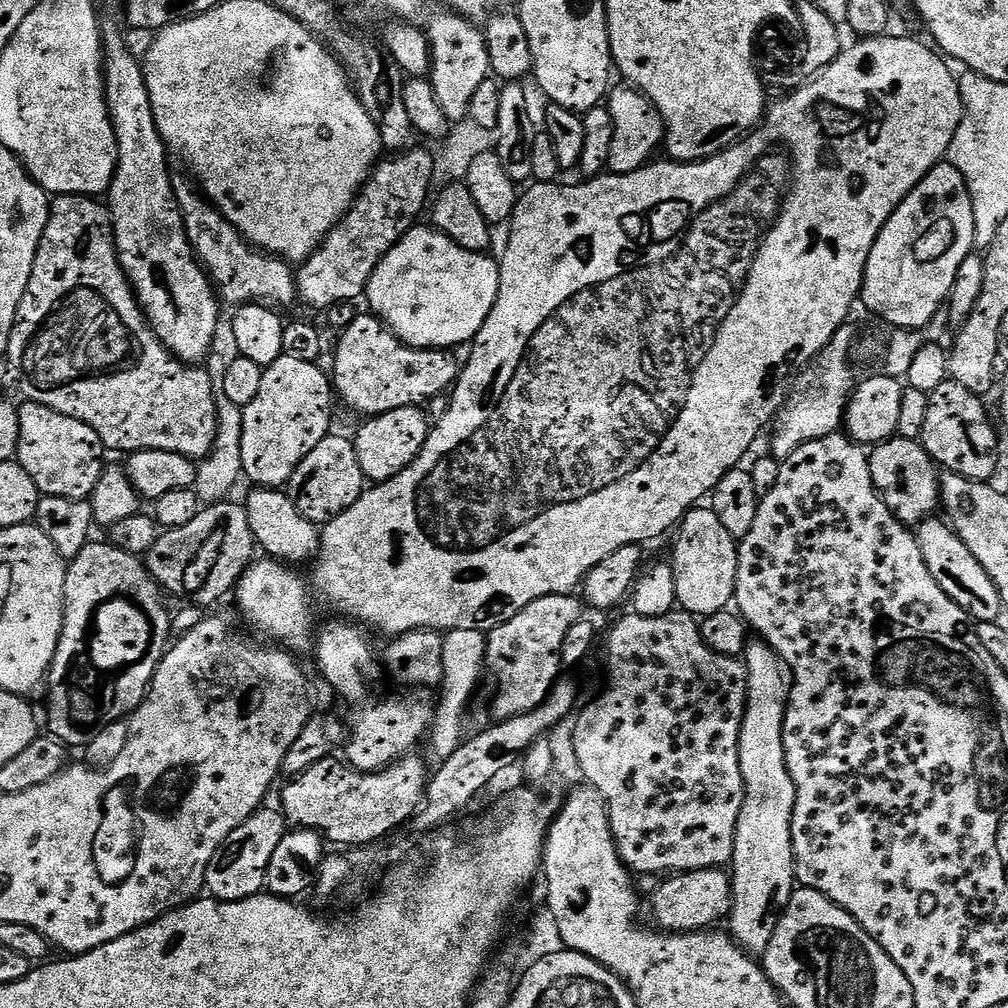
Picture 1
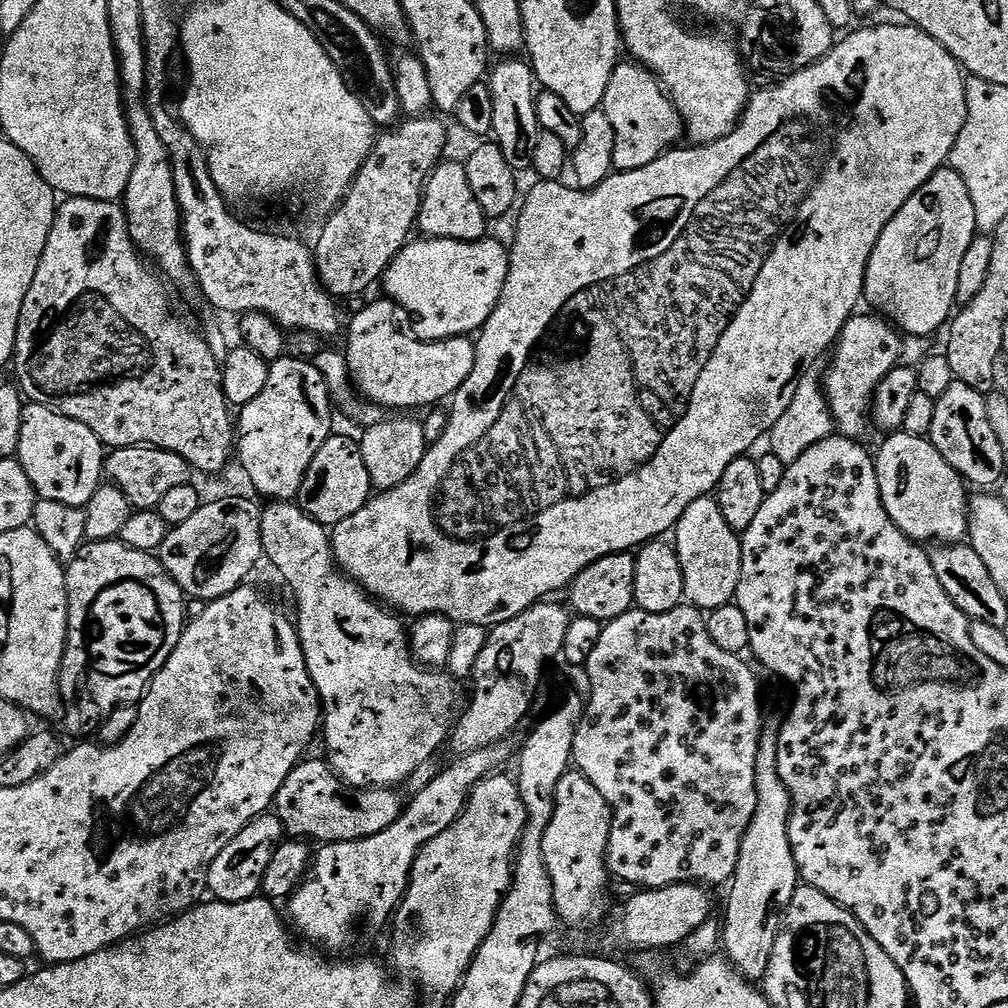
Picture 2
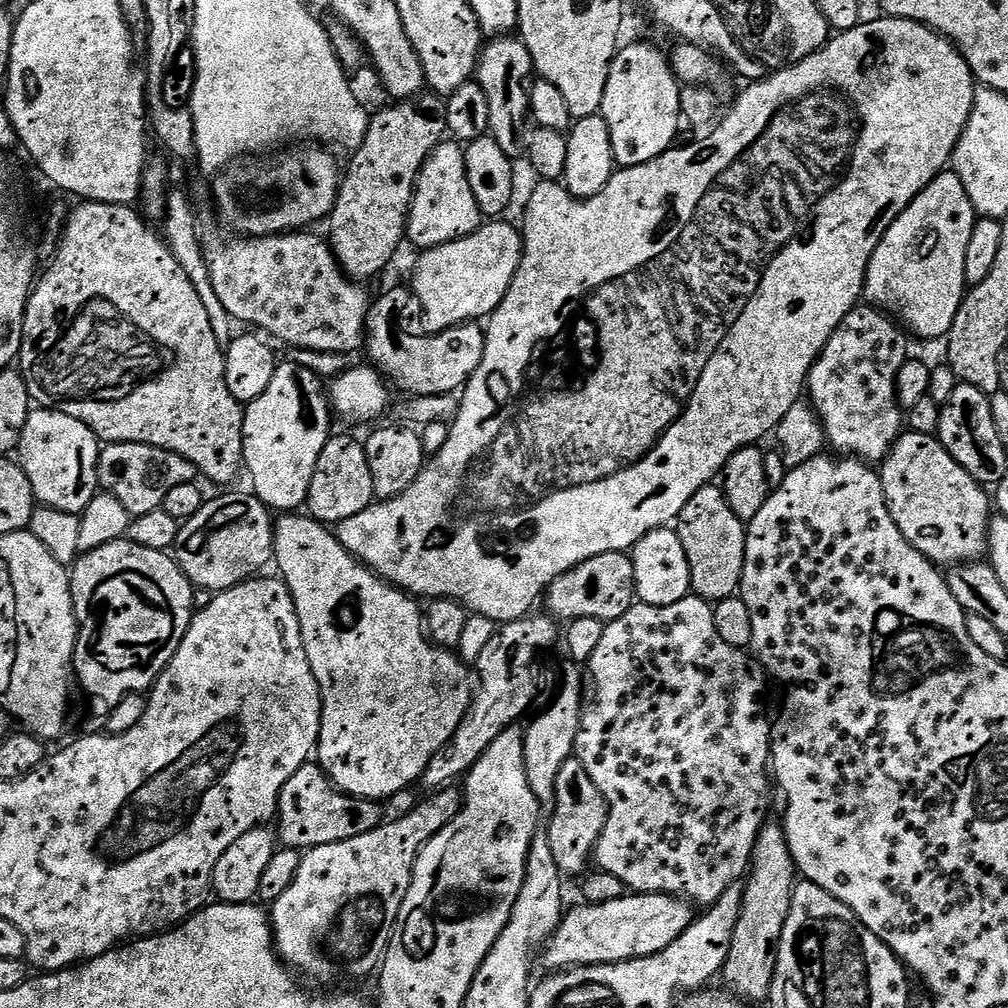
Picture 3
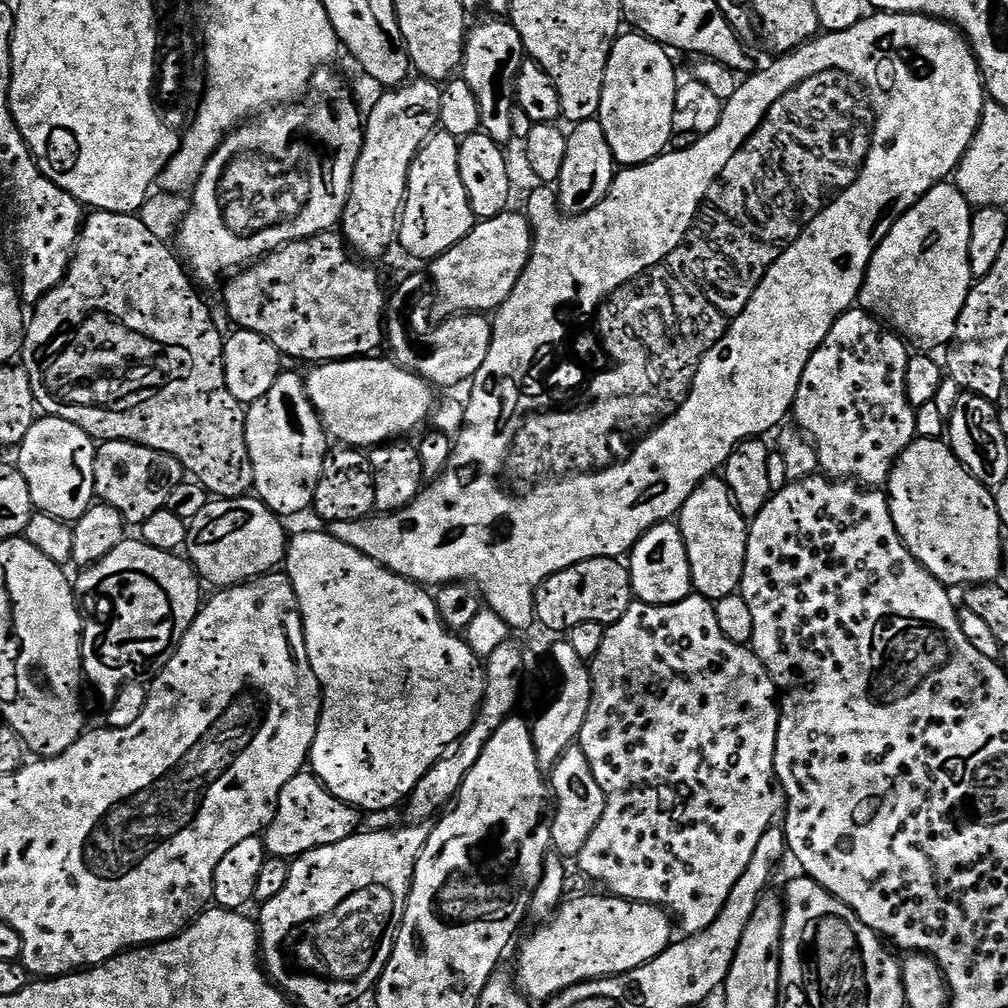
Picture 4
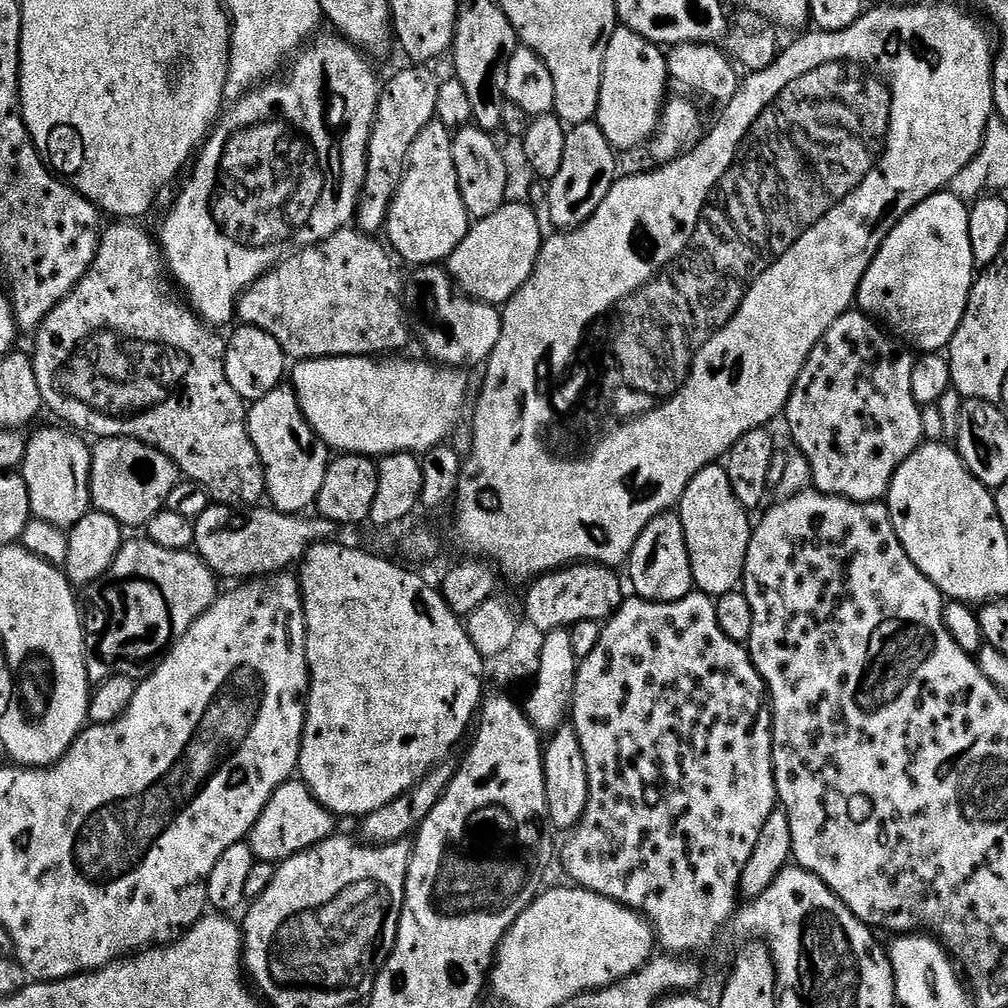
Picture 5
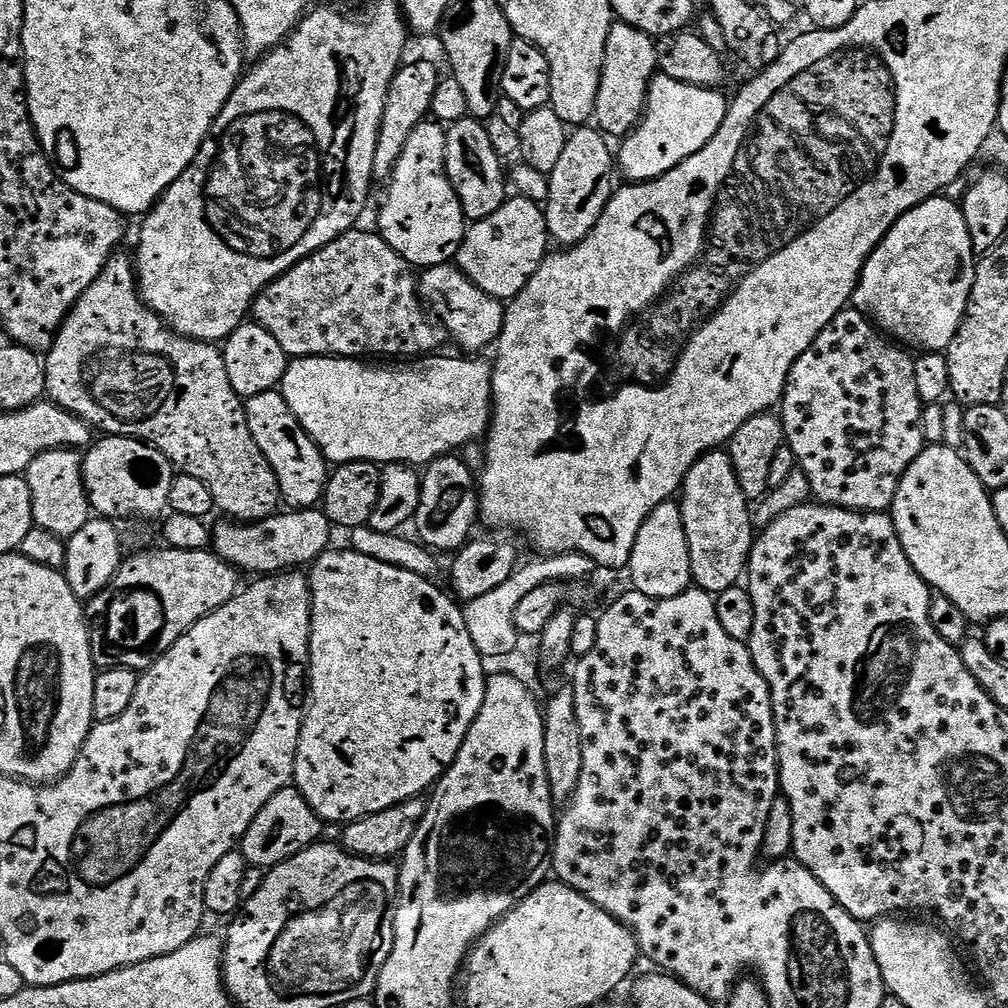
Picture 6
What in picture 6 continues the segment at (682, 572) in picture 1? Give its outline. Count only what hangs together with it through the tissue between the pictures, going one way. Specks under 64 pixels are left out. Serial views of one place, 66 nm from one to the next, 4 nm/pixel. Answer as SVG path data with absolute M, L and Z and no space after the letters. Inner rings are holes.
M727 451L707 452L694 462L684 479L678 503L690 546L693 585L713 594L737 587L745 579L748 555L752 552L754 516L749 500L742 494L742 486L738 486L732 457Z

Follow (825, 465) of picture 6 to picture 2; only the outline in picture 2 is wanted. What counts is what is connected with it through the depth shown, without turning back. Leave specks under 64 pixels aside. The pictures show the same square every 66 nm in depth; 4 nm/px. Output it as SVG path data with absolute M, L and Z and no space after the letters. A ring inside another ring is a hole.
M853 314L844 324L840 339L831 349L832 361L828 369L823 369L822 383L824 397L832 411L832 423L838 429L839 435L849 438L864 438L870 428L870 413L872 411L872 395L876 388L901 363L900 339L901 333L887 319L879 315L860 316Z

